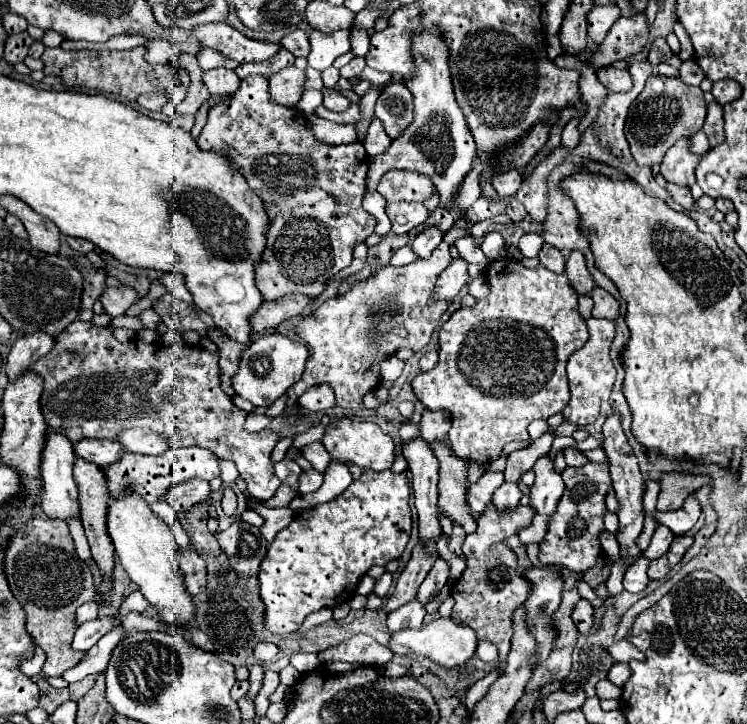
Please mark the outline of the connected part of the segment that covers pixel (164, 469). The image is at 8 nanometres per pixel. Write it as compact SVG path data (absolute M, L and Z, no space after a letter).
M188 446L188 448L170 448L162 456L146 456L146 454L132 454L126 452L116 466L104 468L106 478L108 478L108 488L110 496L120 496L122 492L136 492L140 494L148 504L154 504L156 500L164 498L164 492L168 486L176 482L184 482L190 478L202 478L202 480L212 480L220 476L218 470L218 458L204 448L198 446Z

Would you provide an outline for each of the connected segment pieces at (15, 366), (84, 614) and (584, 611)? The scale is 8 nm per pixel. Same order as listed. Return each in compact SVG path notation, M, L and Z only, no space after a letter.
M38 330L32 334L22 334L14 344L12 350L6 358L6 372L8 378L16 378L20 376L24 370L30 370L36 360L44 354L48 354L54 348L54 336Z
M86 602L86 604L82 604L82 606L76 610L76 618L74 618L74 620L76 620L76 626L94 620L94 618L96 618L96 612L98 612L98 608L96 608L94 602Z
M582 600L580 604L576 604L572 616L574 616L574 622L576 622L576 626L578 626L578 630L582 634L590 632L590 628L594 626L594 608L586 600Z

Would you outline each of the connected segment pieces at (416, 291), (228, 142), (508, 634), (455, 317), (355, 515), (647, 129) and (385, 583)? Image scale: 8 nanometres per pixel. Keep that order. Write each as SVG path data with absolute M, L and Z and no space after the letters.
M440 242L440 246L432 252L430 258L422 260L418 258L416 262L408 264L408 266L384 266L378 272L374 272L368 280L360 280L356 284L350 286L348 292L338 294L334 298L324 300L318 310L312 310L308 316L304 316L296 328L294 334L310 348L310 358L306 362L306 370L302 374L302 378L286 392L288 402L286 402L286 410L284 414L290 416L290 422L302 422L304 416L298 412L298 398L312 386L318 384L328 384L334 394L336 394L336 402L338 406L348 406L354 410L362 410L362 398L368 392L374 392L376 386L380 384L380 364L394 356L400 348L412 348L414 352L420 352L428 342L430 336L434 332L434 328L440 322L440 316L448 310L448 306L452 304L452 300L434 300L434 286L436 286L436 278L446 270L448 262L452 260L450 256L450 246L446 242Z
M248 76L240 90L228 98L228 102L212 106L208 112L208 122L196 142L202 150L212 150L230 158L242 170L250 188L262 198L266 206L270 216L268 244L264 258L256 268L256 286L264 300L278 300L286 294L318 298L334 274L350 266L354 246L364 242L374 232L375 219L362 210L368 172L368 156L364 146L360 142L348 146L330 146L320 142L310 130L308 118L304 114L272 102L266 76Z
M490 504L486 512L478 518L478 530L474 534L468 534L464 540L462 550L466 556L468 570L450 586L450 594L456 600L452 620L470 626L478 634L478 640L492 642L500 652L500 660L506 660L510 650L510 640L514 632L512 614L530 594L530 582L524 580L524 576L518 572L518 558L514 550L506 546L504 540L508 536L518 536L520 530L528 528L534 514L534 506L520 506L512 514L500 514Z
M504 258L504 260L496 260L488 266L486 270L486 280L490 284L490 296L482 298L476 302L474 308L460 308L458 312L452 314L452 318L444 324L444 328L440 330L440 362L436 364L436 368L418 374L412 380L412 388L418 396L418 400L422 400L426 404L428 410L448 410L452 414L452 428L448 432L448 438L452 442L452 450L456 456L460 456L466 462L474 462L474 464L490 464L494 460L500 458L502 450L506 444L510 442L532 442L528 436L528 424L532 420L548 420L550 416L562 412L568 402L570 402L570 390L568 390L568 378L566 378L566 362L568 358L580 350L586 342L588 342L588 328L586 328L586 320L578 314L578 294L572 290L566 274L552 274L550 270L544 270L544 266L538 266L534 270L524 268L520 262Z
M390 468L384 472L364 470L358 480L354 480L338 498L318 504L310 510L304 510L296 516L288 528L280 530L274 542L268 548L264 562L260 564L260 596L266 604L266 628L274 634L296 632L304 618L320 608L338 606L354 596L354 590L360 578L374 564L388 564L394 558L400 558L412 530L412 512L410 512L410 484L406 470L396 474Z
M650 76L640 98L632 102L626 120L626 140L630 144L634 160L640 166L660 164L670 146L674 146L680 138L690 138L702 128L704 118L706 118L706 102L698 86L684 84L680 76L678 78Z
M384 572L384 576L380 578L380 580L376 580L376 586L374 586L374 592L378 594L378 596L386 596L386 592L390 590L390 586L392 586L392 574L390 572Z

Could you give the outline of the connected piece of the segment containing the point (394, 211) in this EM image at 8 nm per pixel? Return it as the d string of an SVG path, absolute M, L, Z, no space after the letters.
M388 202L386 214L392 222L394 234L408 234L416 226L424 224L430 216L426 206L420 202Z

